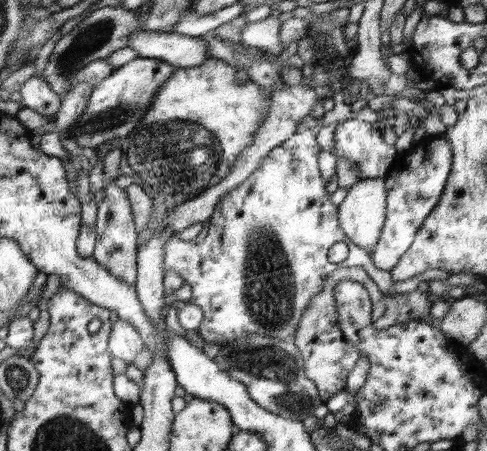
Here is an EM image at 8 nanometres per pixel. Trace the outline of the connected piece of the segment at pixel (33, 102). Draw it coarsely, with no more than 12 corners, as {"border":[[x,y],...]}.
{"border":[[31,77],[19,91],[23,108],[57,115],[63,96],[42,77]]}

